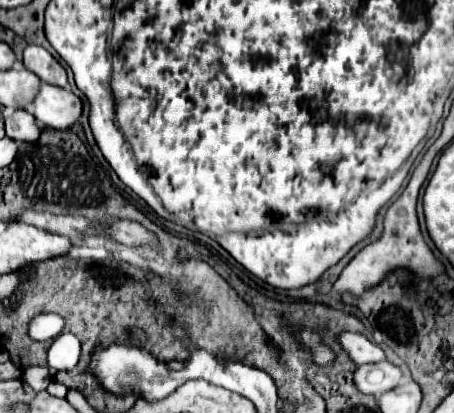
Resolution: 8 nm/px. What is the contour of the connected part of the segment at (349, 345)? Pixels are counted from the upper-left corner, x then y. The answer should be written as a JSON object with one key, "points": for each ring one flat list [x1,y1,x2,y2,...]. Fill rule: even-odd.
{"points":[[343,333,341,335,341,345,343,349,351,355,351,359,357,365,365,365,365,363,379,363,385,361,385,351,377,345,371,343,365,335,355,335,355,333]]}

